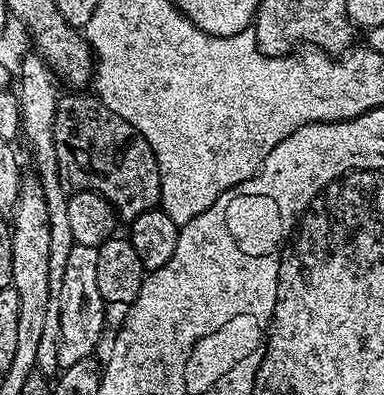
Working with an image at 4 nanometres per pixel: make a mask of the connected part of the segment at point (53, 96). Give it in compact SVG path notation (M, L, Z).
M30 52L22 60L18 77L20 77L18 97L22 134L25 139L28 137L28 146L32 149L32 162L36 165L34 173L42 184L42 192L46 196L46 212L50 218L50 305L46 308L46 325L42 328L42 337L38 343L36 370L45 376L52 376L62 366L62 361L60 362L62 276L66 276L66 260L70 257L70 248L76 245L74 232L70 232L70 219L66 213L69 195L64 194L66 186L58 172L58 152L54 148L54 120L62 91L55 72L45 64L43 56L35 52Z

